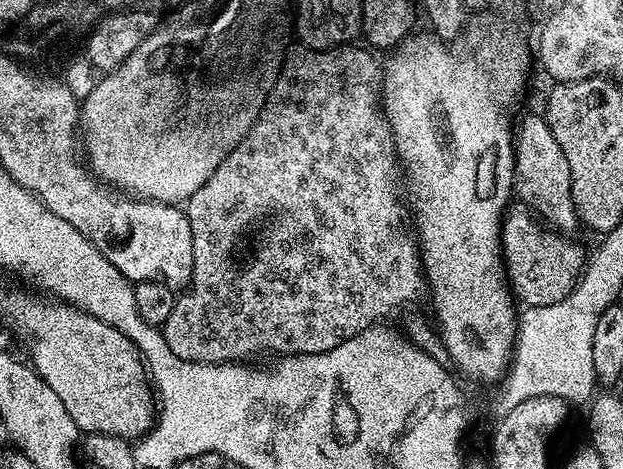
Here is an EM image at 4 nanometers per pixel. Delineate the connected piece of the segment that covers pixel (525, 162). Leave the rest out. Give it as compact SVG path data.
M562 146L557 148L514 148L516 153L516 178L514 192L519 203L531 210L541 221L547 222L560 234L572 234L578 228L578 217L572 197L570 164Z

